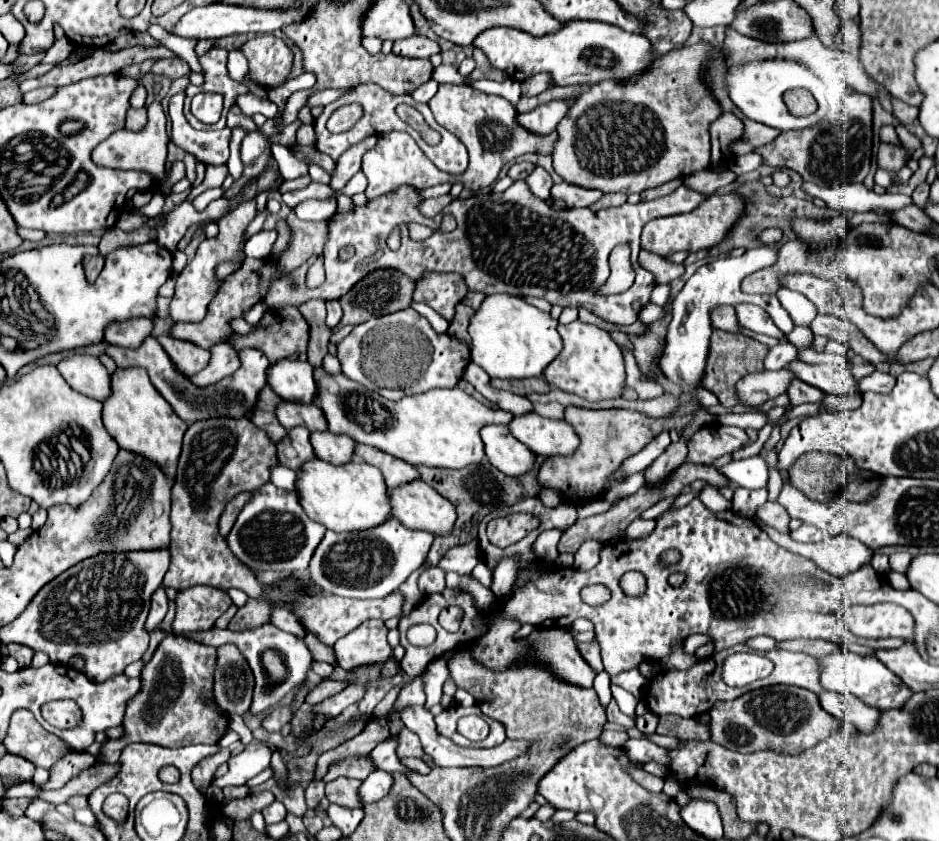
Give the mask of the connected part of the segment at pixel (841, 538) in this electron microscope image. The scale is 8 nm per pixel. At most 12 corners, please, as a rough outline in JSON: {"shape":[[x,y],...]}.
{"shape":[[760,521],[782,547],[832,575],[870,563],[872,549],[840,533],[796,543]]}

